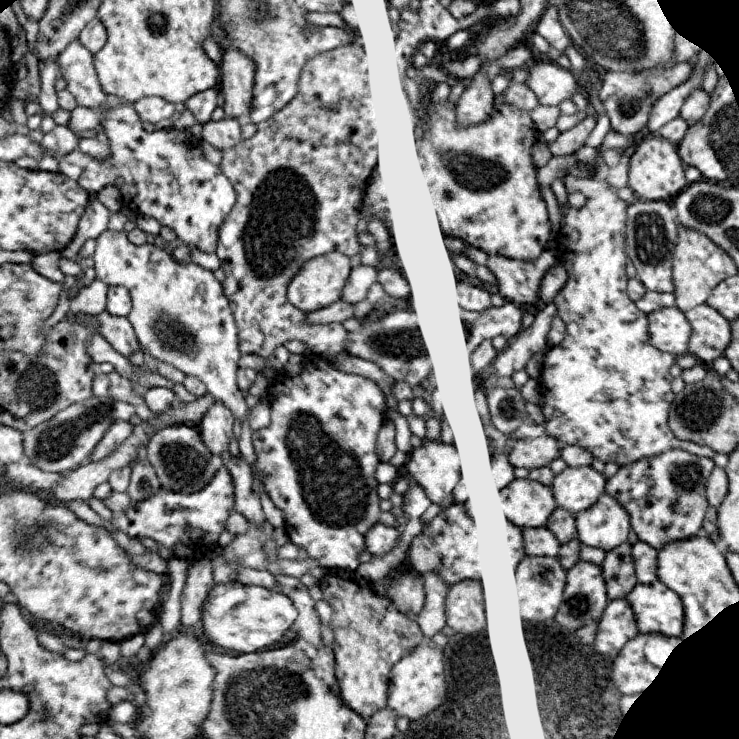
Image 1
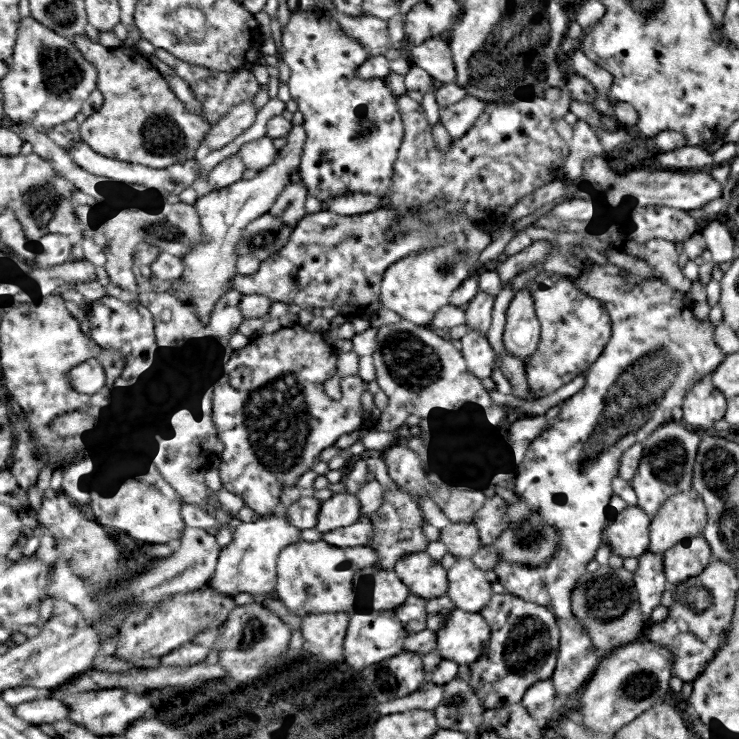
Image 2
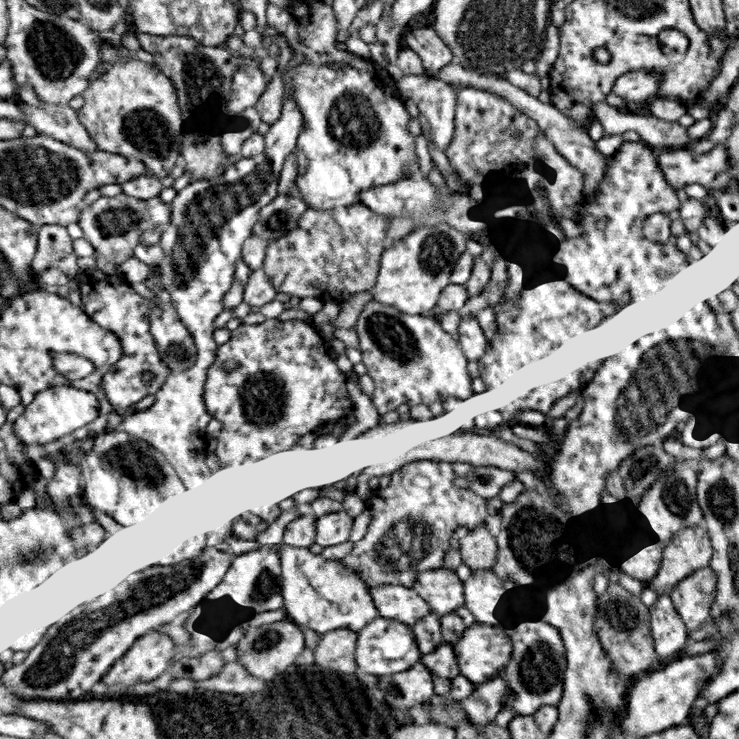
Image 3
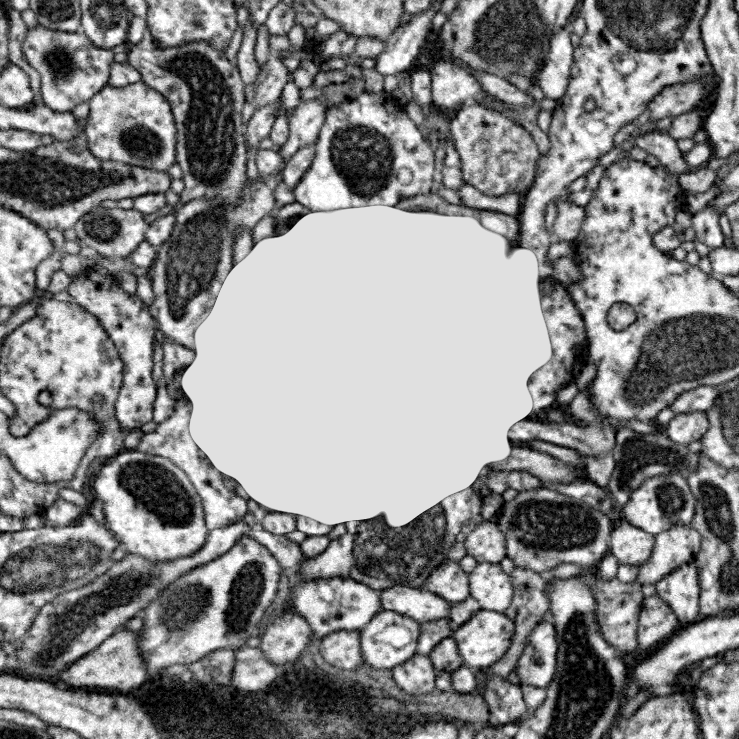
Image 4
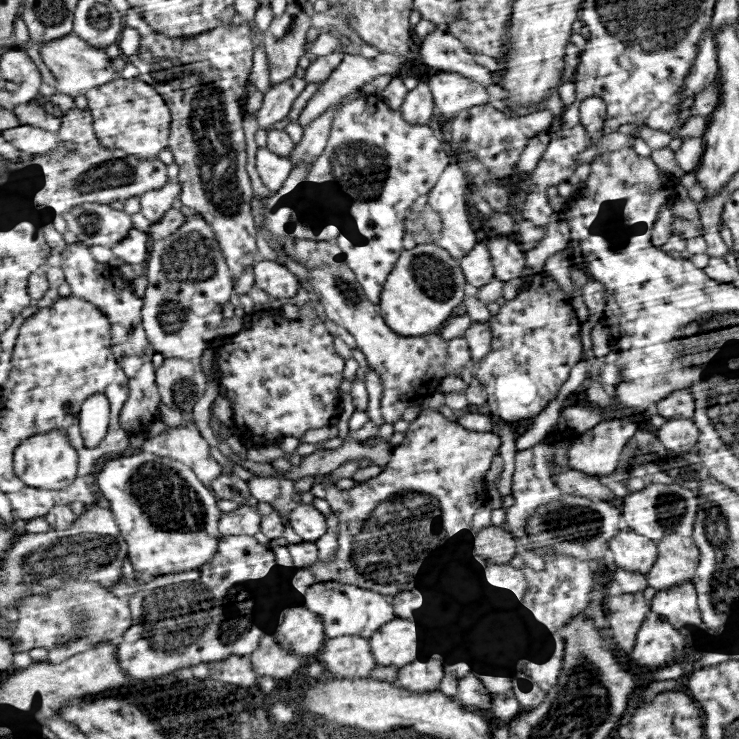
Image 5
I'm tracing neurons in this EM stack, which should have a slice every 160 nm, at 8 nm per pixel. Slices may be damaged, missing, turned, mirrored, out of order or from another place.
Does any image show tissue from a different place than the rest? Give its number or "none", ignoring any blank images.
none

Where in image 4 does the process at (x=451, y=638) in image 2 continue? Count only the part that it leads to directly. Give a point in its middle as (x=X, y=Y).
(x=485, y=639)

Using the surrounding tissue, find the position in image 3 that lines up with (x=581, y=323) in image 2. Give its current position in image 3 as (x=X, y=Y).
(x=574, y=309)

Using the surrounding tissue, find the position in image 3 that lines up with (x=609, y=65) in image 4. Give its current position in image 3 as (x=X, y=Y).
(x=596, y=40)

